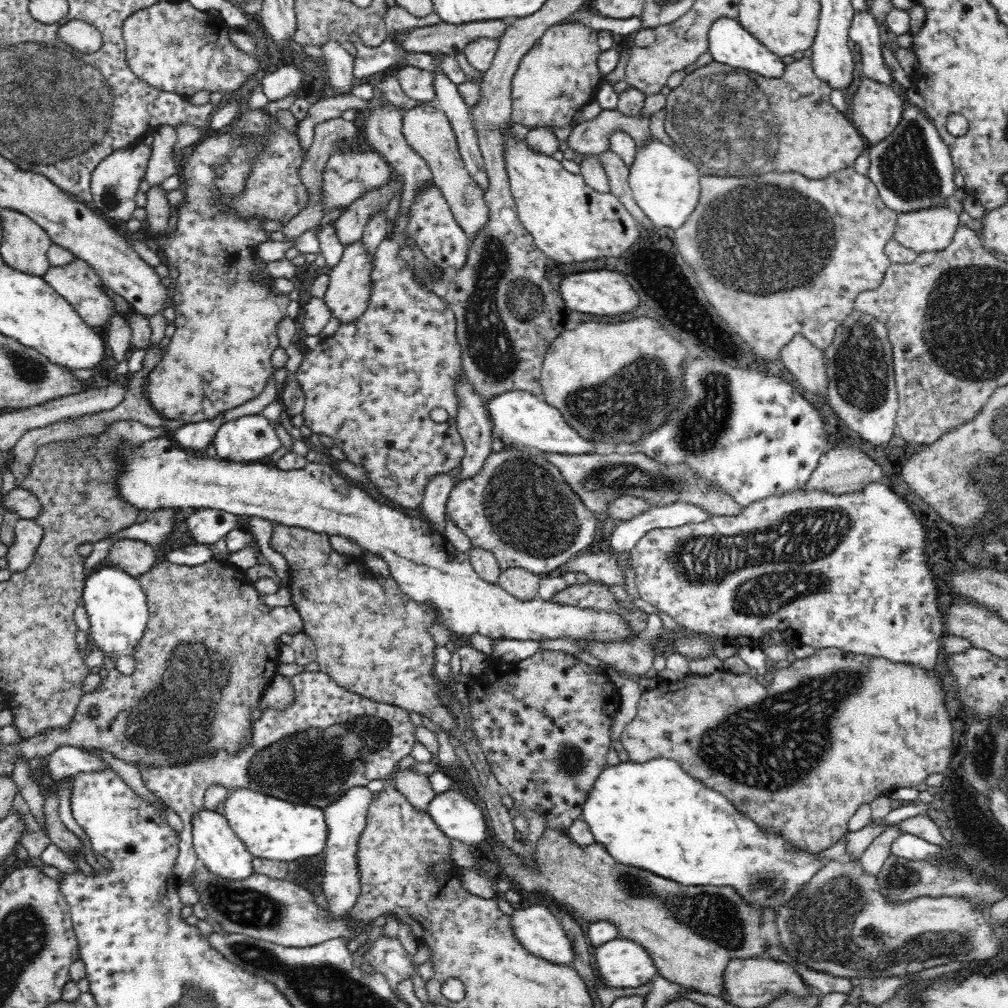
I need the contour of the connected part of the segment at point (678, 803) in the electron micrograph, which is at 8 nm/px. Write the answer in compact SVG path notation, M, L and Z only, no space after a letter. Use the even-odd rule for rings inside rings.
M655 758L643 763L626 761L616 765L606 765L604 770L598 775L596 782L592 785L592 790L588 792L588 797L583 802L581 818L590 827L590 832L594 835L595 842L604 844L604 848L618 860L620 864L626 866L636 866L658 874L662 878L668 878L674 882L678 882L684 886L728 886L730 889L738 891L738 895L744 897L744 901L758 907L762 913L770 906L775 907L775 912L784 906L790 898L795 894L826 864L822 861L822 857L818 857L821 852L808 852L807 850L799 850L793 844L789 844L779 834L769 832L760 828L751 818L742 816L740 812L736 812L736 808L716 790L710 790L706 786L702 786L698 780L694 780L692 776L688 776L676 761L669 758Z

